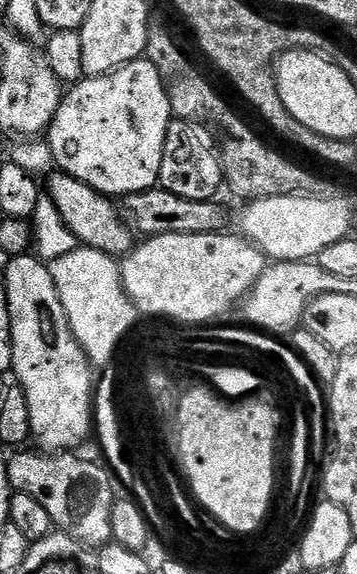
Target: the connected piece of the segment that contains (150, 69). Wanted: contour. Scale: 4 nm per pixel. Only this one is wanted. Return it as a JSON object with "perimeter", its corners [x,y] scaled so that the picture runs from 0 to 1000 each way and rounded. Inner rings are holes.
{"perimeter":[[[412,105],[367,106],[280,134],[221,138],[202,155],[196,150],[185,157],[162,200],[148,207],[137,226],[137,251],[157,289],[204,312],[314,347],[342,347],[367,336],[431,329],[445,321],[451,270],[485,199],[468,155],[457,150],[448,115]]]}

